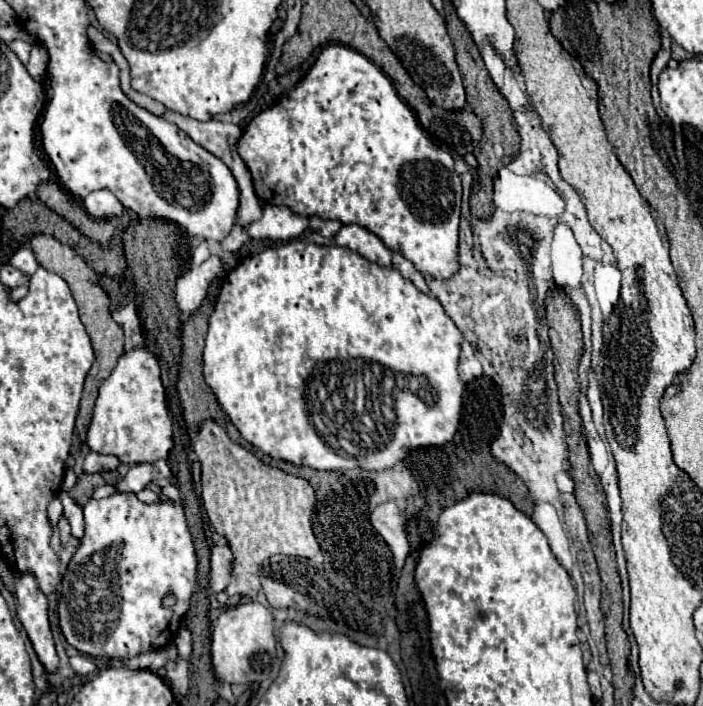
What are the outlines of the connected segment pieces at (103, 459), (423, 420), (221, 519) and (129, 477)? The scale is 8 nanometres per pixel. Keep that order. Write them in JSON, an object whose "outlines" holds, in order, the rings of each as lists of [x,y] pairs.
{"outlines":[[[[90,452],[84,460],[84,472],[86,474],[96,474],[96,472],[110,472],[120,466],[120,460],[116,456],[102,456]]],[[[292,240],[280,246],[270,246],[260,254],[242,260],[234,270],[228,272],[208,324],[204,348],[204,378],[214,396],[218,398],[222,410],[230,416],[232,424],[256,450],[262,450],[264,454],[276,460],[284,460],[294,466],[310,466],[314,470],[386,470],[402,458],[404,448],[414,450],[422,446],[444,446],[456,434],[464,390],[458,378],[458,358],[462,340],[462,332],[446,316],[442,304],[436,298],[430,298],[424,292],[420,292],[396,268],[382,268],[348,248],[318,246]]],[[[206,420],[200,426],[200,432],[194,440],[194,450],[198,454],[198,460],[202,464],[202,502],[206,508],[206,514],[216,528],[218,534],[222,534],[228,540],[228,546],[234,554],[234,580],[230,580],[226,594],[242,594],[248,598],[256,598],[260,592],[260,580],[256,580],[260,564],[274,556],[274,554],[290,554],[290,556],[304,556],[312,558],[320,552],[320,546],[312,532],[312,510],[316,506],[316,494],[314,488],[298,476],[290,476],[278,468],[270,468],[268,464],[260,462],[254,454],[250,454],[240,444],[232,442],[222,426],[218,426],[214,420]]],[[[166,460],[132,466],[130,472],[118,484],[118,488],[120,488],[120,492],[140,492],[150,482],[160,480],[160,478],[172,478],[172,472],[170,472],[170,466],[166,464]]]]}

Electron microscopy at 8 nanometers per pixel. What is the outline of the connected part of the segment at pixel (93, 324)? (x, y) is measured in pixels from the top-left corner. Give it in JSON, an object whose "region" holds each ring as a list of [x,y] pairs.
{"region":[[[34,236],[30,240],[30,248],[32,248],[32,252],[34,252],[34,256],[36,256],[36,260],[38,260],[38,264],[42,268],[62,276],[68,282],[70,292],[72,292],[72,296],[74,296],[74,300],[78,304],[80,320],[82,320],[82,324],[84,324],[84,328],[86,328],[86,332],[88,332],[88,336],[92,340],[92,348],[94,348],[94,354],[96,354],[94,366],[86,376],[86,384],[84,384],[84,392],[82,392],[82,400],[80,400],[80,410],[78,410],[78,418],[76,418],[76,432],[78,432],[80,440],[84,442],[86,440],[86,430],[88,430],[90,420],[92,420],[92,410],[94,410],[94,402],[96,402],[96,396],[98,396],[98,388],[110,376],[110,372],[114,370],[118,358],[124,354],[122,352],[124,332],[110,318],[110,300],[108,300],[106,292],[96,284],[98,276],[86,266],[86,262],[70,246],[60,244],[52,236]]]}

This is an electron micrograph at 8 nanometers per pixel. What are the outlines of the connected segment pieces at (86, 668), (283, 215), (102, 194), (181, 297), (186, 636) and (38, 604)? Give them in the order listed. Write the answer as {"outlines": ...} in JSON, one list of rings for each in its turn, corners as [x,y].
{"outlines":[[[[82,653],[70,658],[70,666],[74,668],[74,672],[76,672],[76,674],[82,674],[82,676],[92,674],[92,672],[96,670],[96,664],[88,658],[88,655]]],[[[264,206],[264,216],[248,226],[252,240],[292,240],[308,228],[308,218],[294,214],[282,206]]],[[[98,190],[98,192],[90,192],[84,200],[82,206],[86,208],[86,212],[90,216],[94,216],[96,220],[102,218],[124,218],[126,216],[126,208],[120,204],[120,200],[108,192],[108,190]]],[[[210,256],[204,264],[188,270],[184,276],[178,278],[176,282],[176,302],[178,308],[184,314],[194,314],[210,286],[210,282],[218,276],[222,276],[226,270],[222,266],[222,260],[218,256]]],[[[182,628],[182,630],[178,632],[174,644],[176,644],[176,650],[178,650],[176,660],[186,660],[186,658],[190,656],[190,652],[192,652],[192,638],[190,638],[190,632],[188,632],[186,628]]],[[[16,572],[16,602],[18,618],[24,630],[28,632],[28,638],[38,654],[38,660],[46,668],[46,674],[56,672],[58,656],[54,650],[54,640],[48,624],[48,602],[32,574]]]]}

